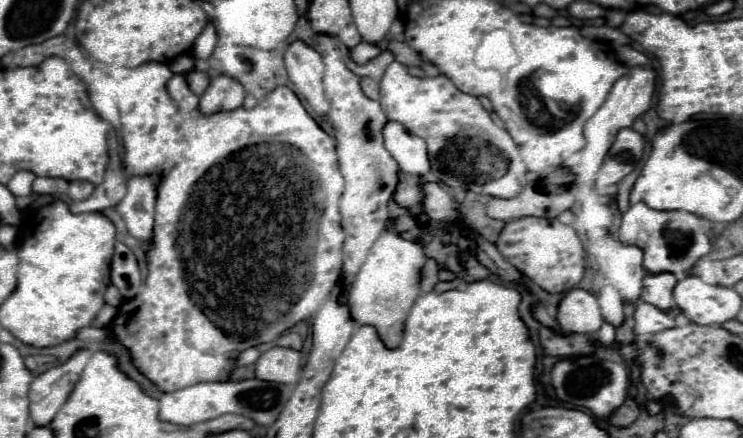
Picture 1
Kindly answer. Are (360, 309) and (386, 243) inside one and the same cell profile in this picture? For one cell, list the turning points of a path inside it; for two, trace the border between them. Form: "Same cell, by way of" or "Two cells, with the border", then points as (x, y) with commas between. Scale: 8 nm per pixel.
Same cell, by way of (384, 271)

